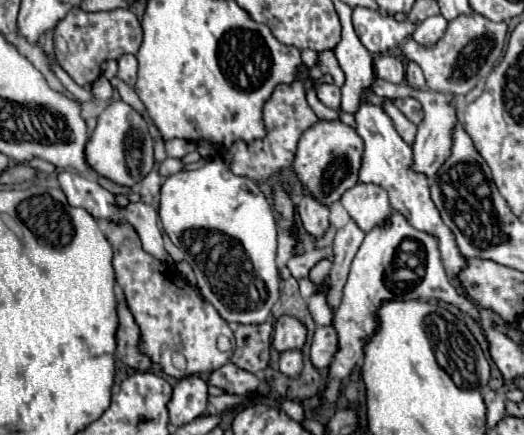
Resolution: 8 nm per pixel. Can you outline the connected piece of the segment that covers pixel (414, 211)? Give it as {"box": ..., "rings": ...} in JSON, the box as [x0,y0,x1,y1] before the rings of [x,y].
{"box":[354,97,466,295],"rings":[[[360,97],[360,105],[358,105],[358,111],[354,113],[354,119],[356,119],[356,131],[364,139],[364,157],[362,157],[362,167],[360,167],[360,181],[384,187],[388,191],[392,209],[406,215],[408,221],[416,229],[426,231],[440,241],[440,253],[442,253],[442,261],[446,265],[446,273],[448,273],[452,285],[462,295],[466,295],[466,291],[462,289],[462,285],[456,279],[458,271],[464,267],[464,257],[462,257],[462,253],[460,253],[460,249],[454,241],[452,231],[444,225],[438,209],[434,207],[434,203],[430,199],[430,187],[428,187],[426,175],[412,171],[412,149],[410,149],[410,145],[404,143],[402,137],[396,133],[392,119],[388,117],[388,113],[384,111],[382,105],[368,103],[366,99]]]}

